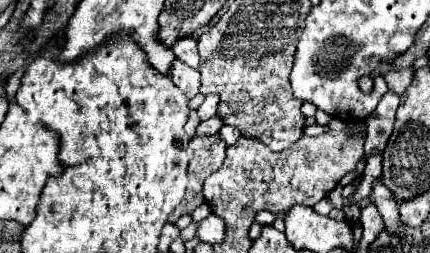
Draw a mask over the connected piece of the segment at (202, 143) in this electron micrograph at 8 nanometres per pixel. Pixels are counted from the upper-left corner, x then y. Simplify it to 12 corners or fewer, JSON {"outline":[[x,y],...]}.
{"outline":[[219,133],[193,137],[189,183],[169,223],[203,203],[203,181],[225,161]]}

